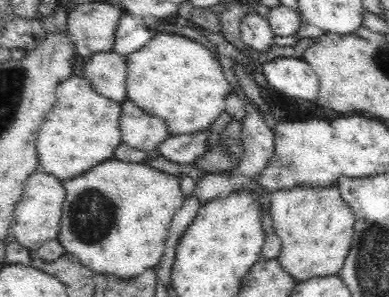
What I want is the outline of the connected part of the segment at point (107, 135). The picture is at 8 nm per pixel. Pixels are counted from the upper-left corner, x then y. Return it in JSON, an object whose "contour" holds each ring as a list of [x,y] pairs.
{"contour":[[[72,74],[62,80],[56,88],[55,102],[48,112],[45,122],[38,130],[35,148],[37,152],[38,167],[49,176],[56,176],[59,180],[69,180],[81,176],[92,166],[113,159],[113,149],[122,142],[120,137],[120,104],[101,96],[87,80]]]}

